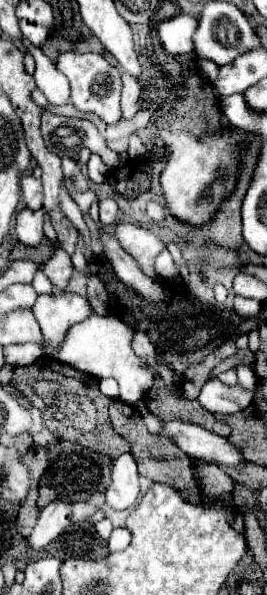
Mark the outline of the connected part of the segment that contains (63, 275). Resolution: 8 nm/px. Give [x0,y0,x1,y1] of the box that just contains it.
[37,249,73,291]

